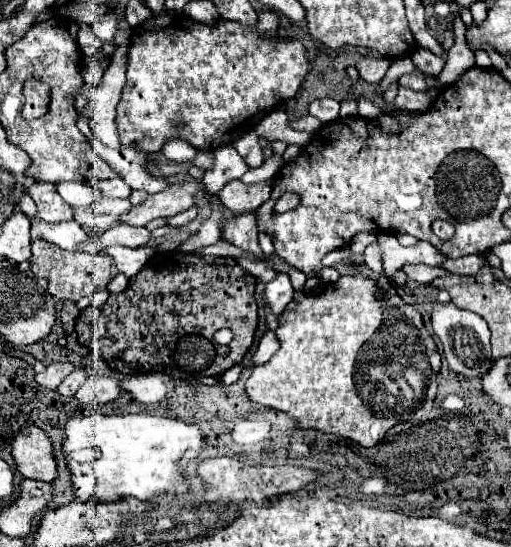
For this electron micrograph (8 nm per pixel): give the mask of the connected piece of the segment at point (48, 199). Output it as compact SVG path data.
M36 181L30 189L28 195L36 203L36 217L46 221L46 223L62 223L72 219L72 207L56 193L56 187L50 183L40 183Z

